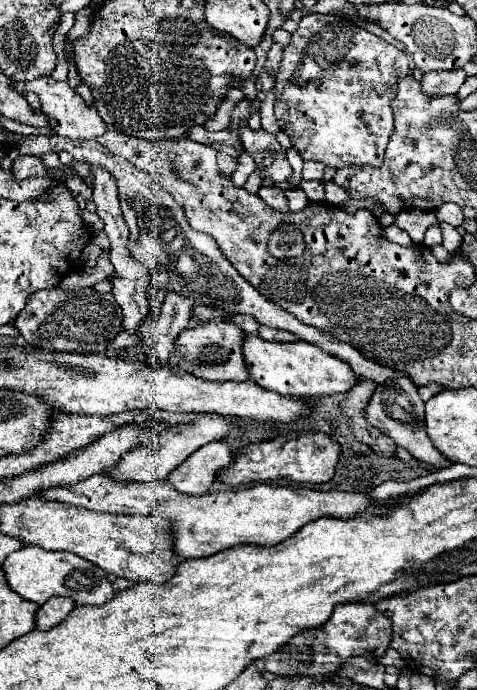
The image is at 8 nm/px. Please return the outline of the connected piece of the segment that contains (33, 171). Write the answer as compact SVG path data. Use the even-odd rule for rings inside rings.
M22 155L22 157L14 159L12 173L14 173L14 177L18 177L18 179L48 175L42 159L40 159L40 157L34 157L34 155Z

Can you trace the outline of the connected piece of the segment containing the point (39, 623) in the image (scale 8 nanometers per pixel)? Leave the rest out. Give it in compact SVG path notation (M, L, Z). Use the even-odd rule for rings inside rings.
M52 597L36 611L36 629L48 631L56 627L68 613L74 609L74 601L70 597Z

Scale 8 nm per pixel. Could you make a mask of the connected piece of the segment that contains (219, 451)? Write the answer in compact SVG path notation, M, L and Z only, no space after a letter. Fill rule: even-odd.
M226 441L206 443L194 451L182 465L178 465L170 475L170 485L186 495L206 495L222 467L232 463L232 453Z

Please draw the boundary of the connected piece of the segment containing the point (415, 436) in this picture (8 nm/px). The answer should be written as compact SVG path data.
M408 377L392 379L384 385L378 385L372 401L366 407L366 419L370 425L380 429L384 435L388 435L398 447L404 447L414 459L428 463L432 467L438 467L438 469L450 465L450 461L446 457L442 457L442 453L438 453L438 449L432 445L426 429L424 429L426 427L424 425L424 401L420 399L416 385Z

